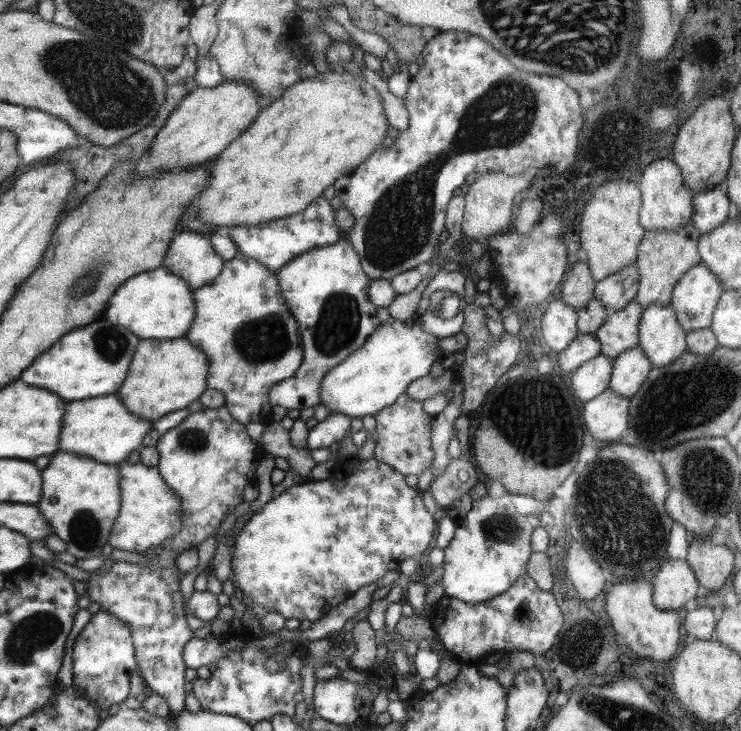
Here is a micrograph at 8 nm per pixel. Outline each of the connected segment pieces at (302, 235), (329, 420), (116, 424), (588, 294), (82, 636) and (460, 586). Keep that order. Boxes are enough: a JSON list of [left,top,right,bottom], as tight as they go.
[[228,198,343,272],[306,412,350,449],[58,393,152,464],[560,261,596,311],[72,611,135,710],[440,493,533,604]]

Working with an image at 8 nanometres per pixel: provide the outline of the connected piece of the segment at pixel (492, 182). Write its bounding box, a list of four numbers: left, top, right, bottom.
[460,172,532,243]

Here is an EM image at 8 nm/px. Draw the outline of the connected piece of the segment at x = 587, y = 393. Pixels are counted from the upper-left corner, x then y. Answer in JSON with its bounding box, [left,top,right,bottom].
[571,354,614,402]

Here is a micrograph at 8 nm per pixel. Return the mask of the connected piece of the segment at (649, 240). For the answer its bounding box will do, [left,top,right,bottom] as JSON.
[634,223,702,309]

